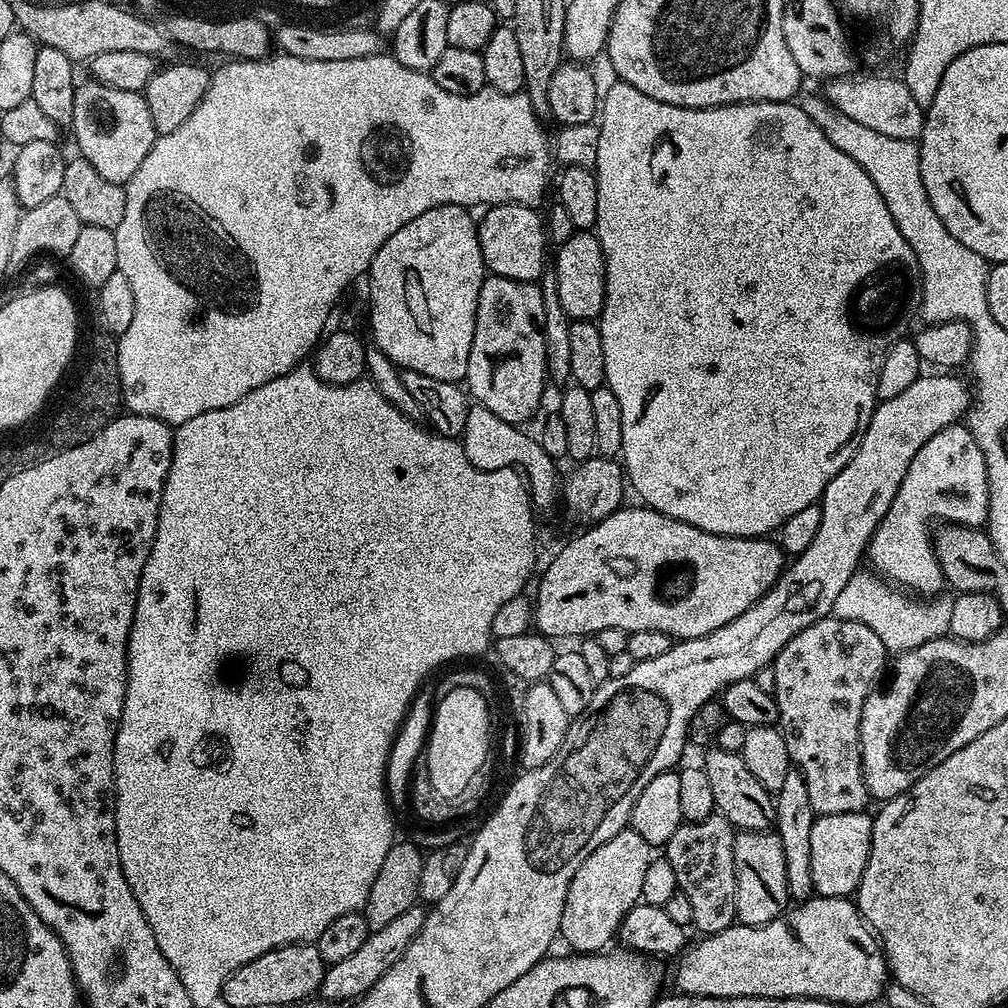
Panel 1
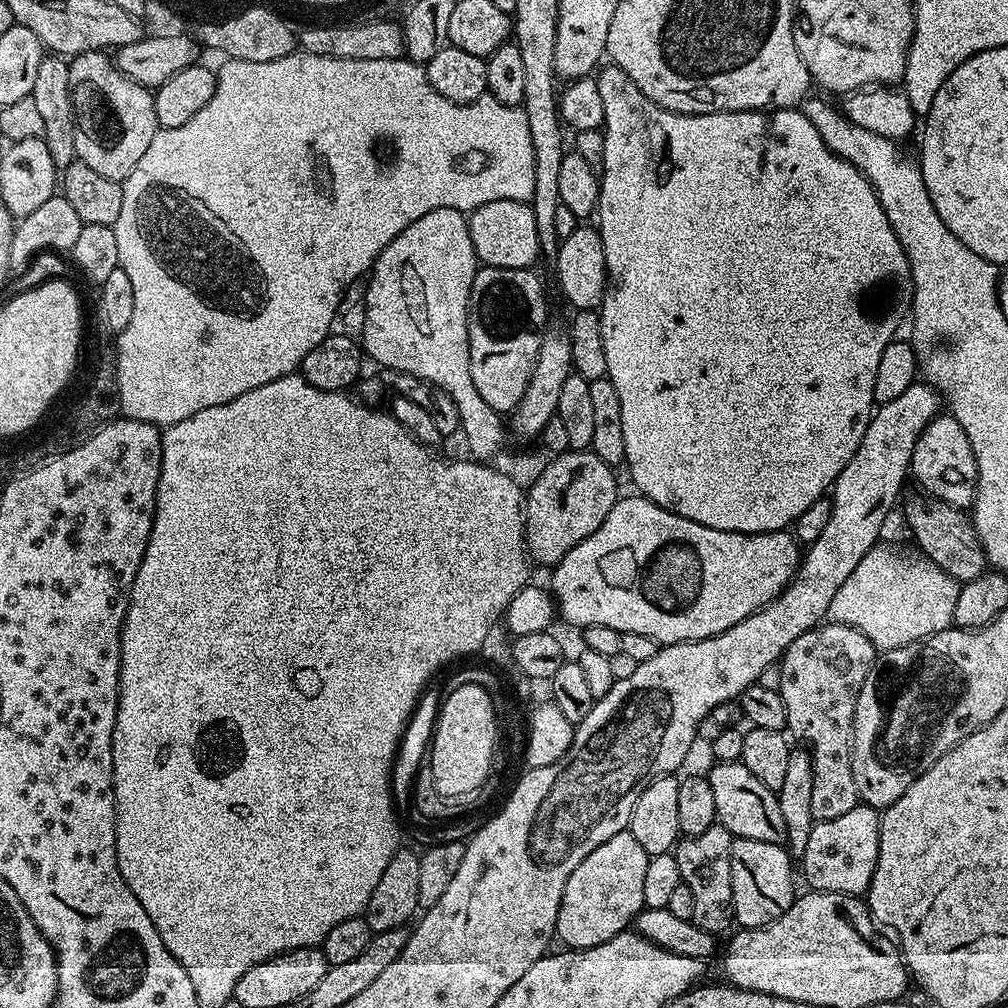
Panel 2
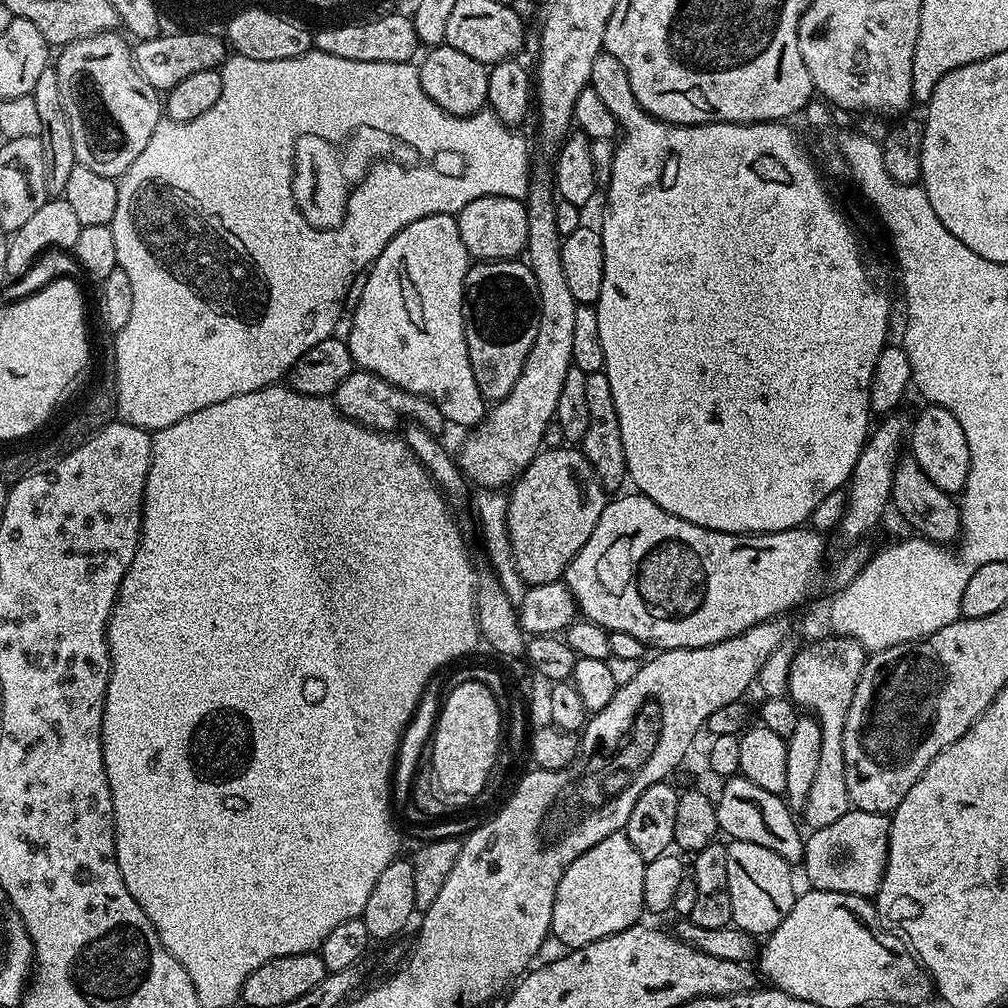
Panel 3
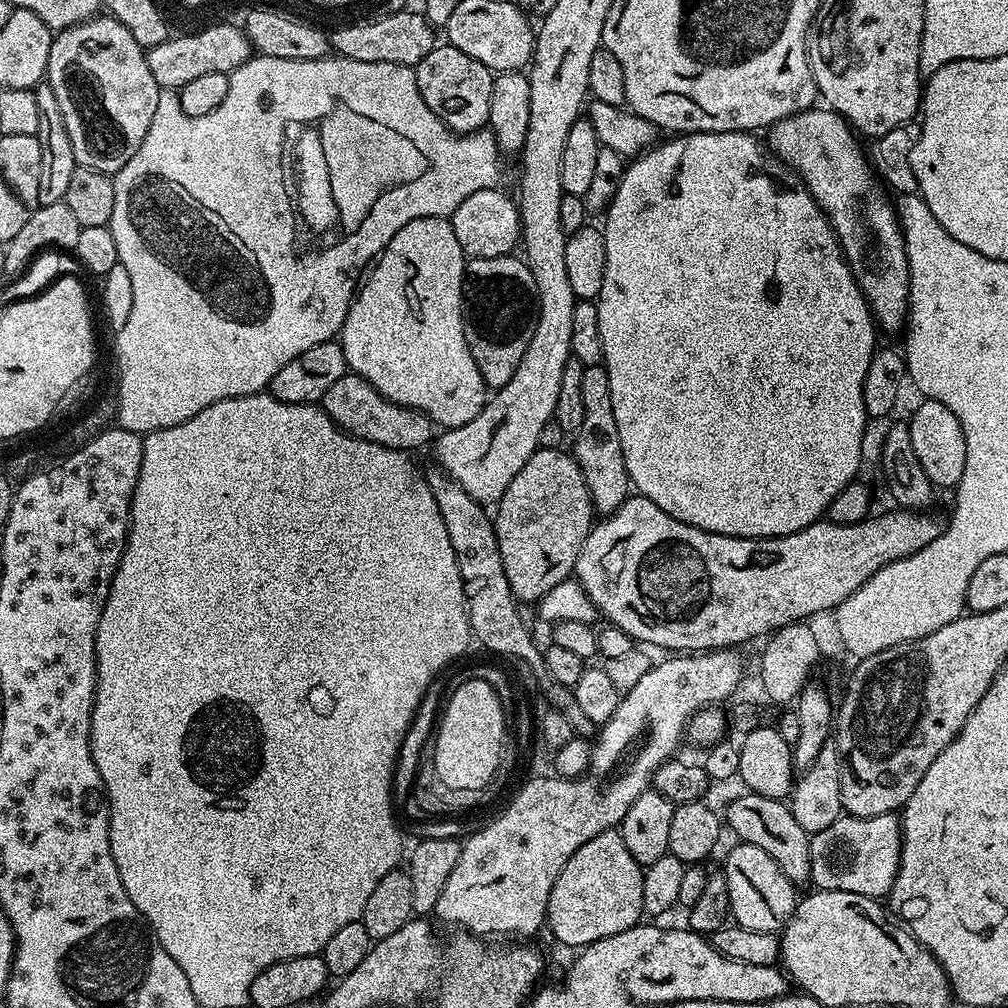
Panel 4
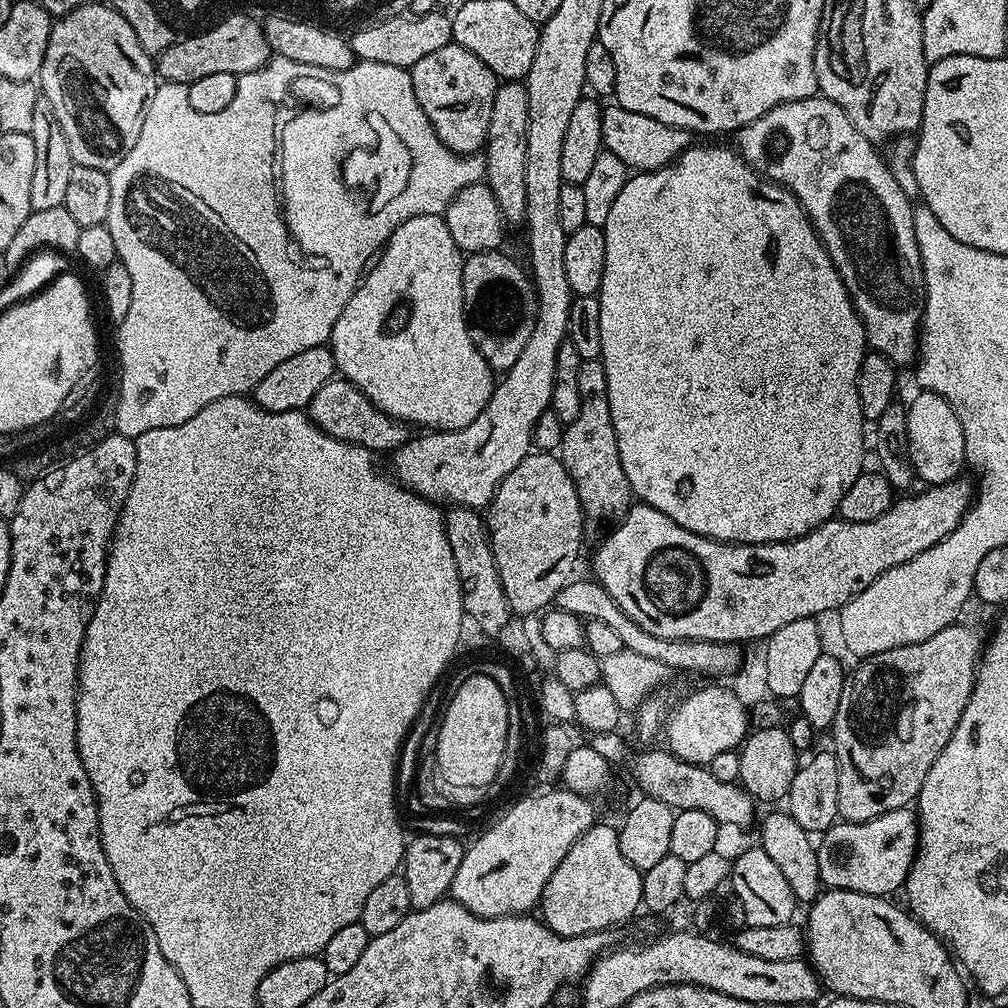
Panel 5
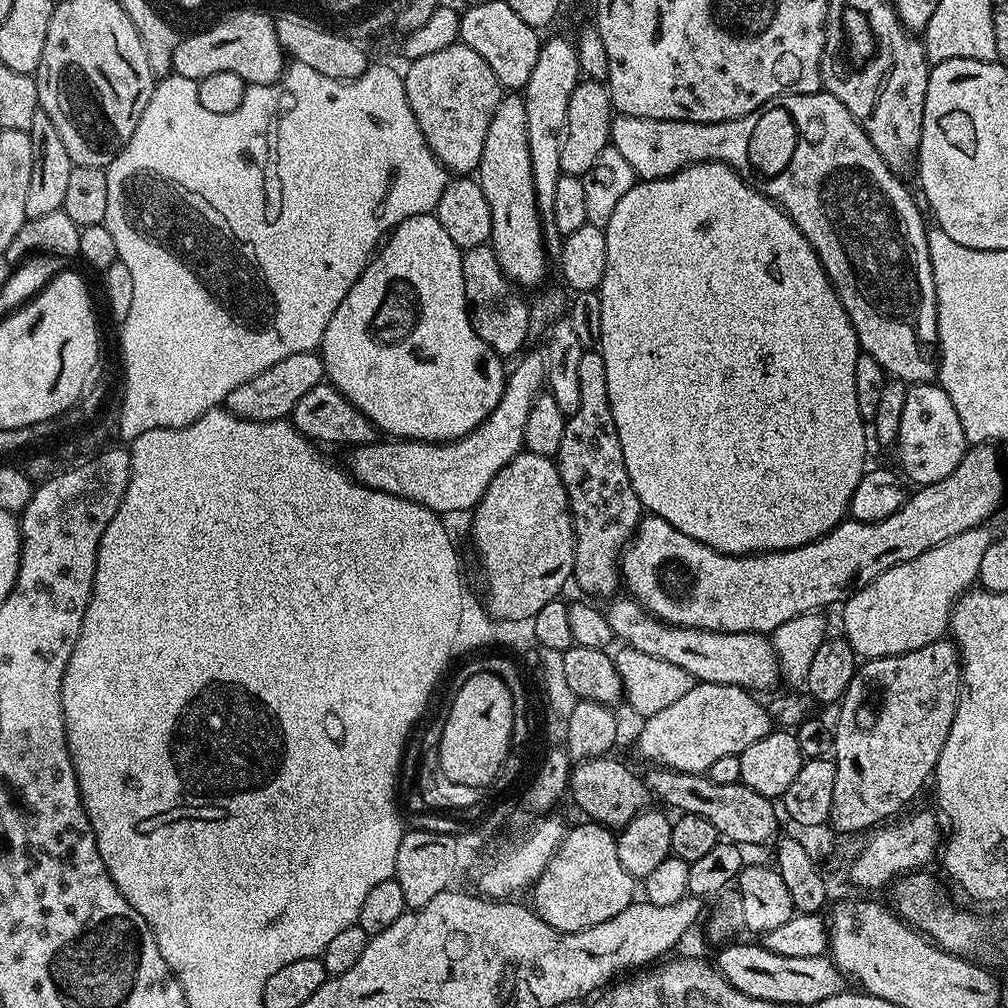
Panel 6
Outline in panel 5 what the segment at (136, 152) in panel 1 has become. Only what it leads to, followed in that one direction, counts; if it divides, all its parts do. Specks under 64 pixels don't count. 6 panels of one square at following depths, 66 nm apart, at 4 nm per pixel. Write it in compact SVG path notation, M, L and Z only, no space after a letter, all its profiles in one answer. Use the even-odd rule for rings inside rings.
M86 2L81 8L76 8L70 14L59 17L53 23L50 30L50 42L46 46L46 58L42 58L38 88L50 102L50 106L54 110L54 118L58 118L58 122L62 126L62 134L66 134L66 142L70 146L73 164L94 166L103 172L108 172L114 166L118 166L118 162L122 162L122 158L126 158L126 154L130 154L134 142L138 142L138 134L142 134L142 122L146 118L148 103L157 87L158 73L153 57L148 56L146 50L142 50L142 46L138 42L138 34L134 34L134 26L130 26L130 22L126 22L126 18L122 18L122 14L118 14L118 10L114 10L102 2L96 2L96 4Z

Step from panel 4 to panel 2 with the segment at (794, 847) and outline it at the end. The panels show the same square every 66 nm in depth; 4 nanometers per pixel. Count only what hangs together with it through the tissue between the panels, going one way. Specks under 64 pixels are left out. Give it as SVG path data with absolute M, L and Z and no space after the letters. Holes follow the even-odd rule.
M716 762L711 766L713 768L707 769L706 775L710 790L714 790L714 806L719 824L737 840L784 844L788 839L788 831L786 822L782 819L779 795L762 786L762 782L758 782L744 764Z

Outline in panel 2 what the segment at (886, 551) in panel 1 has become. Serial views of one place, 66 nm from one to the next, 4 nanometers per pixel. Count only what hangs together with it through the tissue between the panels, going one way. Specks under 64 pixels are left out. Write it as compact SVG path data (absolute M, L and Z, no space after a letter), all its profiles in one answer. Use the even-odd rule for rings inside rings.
M941 414L931 420L922 430L912 455L911 475L921 484L923 491L936 496L955 508L971 509L976 499L976 479L978 470L974 462L974 450L970 450L970 438L966 438L966 430L958 426L958 422L950 414Z

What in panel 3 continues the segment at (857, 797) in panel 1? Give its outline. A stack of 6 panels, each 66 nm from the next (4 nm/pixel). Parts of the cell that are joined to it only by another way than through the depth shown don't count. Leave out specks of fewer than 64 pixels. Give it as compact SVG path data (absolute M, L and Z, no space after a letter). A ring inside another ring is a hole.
M833 634L824 640L813 640L804 645L804 649L801 647L797 651L790 666L787 695L793 704L809 713L832 712L829 716L819 717L822 730L822 759L818 762L814 783L810 785L810 795L806 798L806 806L802 813L802 820L805 820L803 823L808 823L807 827L815 830L822 826L830 826L830 822L838 822L838 818L842 818L842 814L846 814L852 808L850 794L846 790L844 718L841 714L850 710L850 698L854 698L858 678L864 669L866 650L856 640L839 634Z

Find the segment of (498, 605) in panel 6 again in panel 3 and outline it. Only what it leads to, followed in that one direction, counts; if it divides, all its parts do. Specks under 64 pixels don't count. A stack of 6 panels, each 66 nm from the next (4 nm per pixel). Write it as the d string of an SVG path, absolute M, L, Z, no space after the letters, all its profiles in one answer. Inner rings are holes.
M565 446L540 451L511 485L507 498L512 561L520 579L531 586L563 577L578 550L586 546L586 538L594 534L598 518L602 518L606 489L583 451Z

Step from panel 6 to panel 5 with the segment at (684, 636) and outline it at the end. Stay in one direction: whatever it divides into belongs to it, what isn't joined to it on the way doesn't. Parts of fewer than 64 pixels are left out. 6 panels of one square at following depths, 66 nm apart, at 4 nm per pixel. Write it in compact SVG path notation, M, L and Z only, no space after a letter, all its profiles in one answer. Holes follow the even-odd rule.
M573 578L569 580L566 586L562 586L562 590L556 595L554 601L555 607L570 610L570 614L579 616L585 622L590 620L606 622L606 626L612 627L614 634L618 634L618 638L622 638L624 647L634 650L634 654L643 654L646 658L654 658L665 664L670 670L685 668L688 672L705 672L706 675L712 676L708 678L720 678L716 676L724 675L727 677L729 674L736 672L741 665L742 652L735 644L706 642L705 640L656 638L649 631L642 630L642 626L638 626L638 622L626 618L622 606L618 606L618 602L614 602L614 598L610 598L610 594L606 594L606 590L596 579L587 579Z

